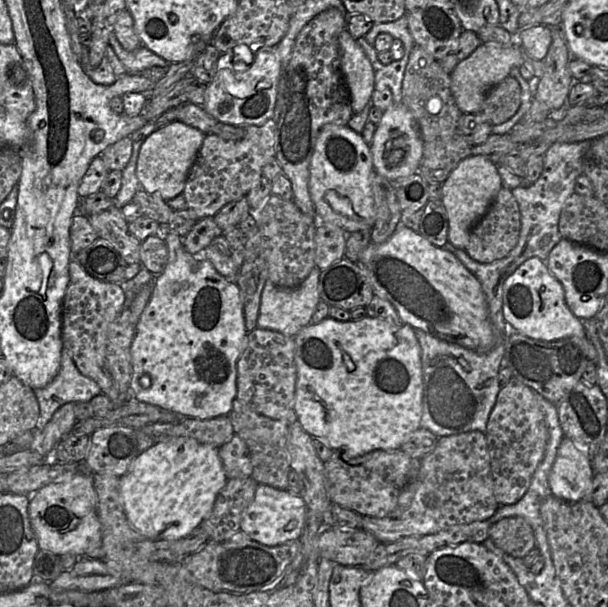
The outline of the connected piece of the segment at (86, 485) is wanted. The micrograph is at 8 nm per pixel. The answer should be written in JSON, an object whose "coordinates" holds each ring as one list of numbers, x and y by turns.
{"coordinates":[[77,472,67,481,40,488,30,496,28,512,38,547,42,551,58,556,71,553,85,557,102,546,102,525,93,475]]}

